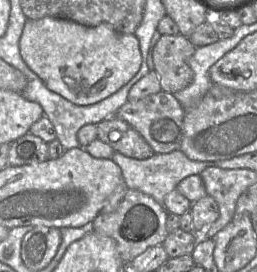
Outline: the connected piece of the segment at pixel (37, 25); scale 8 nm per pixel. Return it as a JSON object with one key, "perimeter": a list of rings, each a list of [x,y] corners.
{"perimeter":[[[27,19],[19,41],[20,54],[45,86],[79,105],[95,104],[126,85],[139,71],[141,52],[134,34],[120,33],[108,23],[87,27],[67,19]]]}

